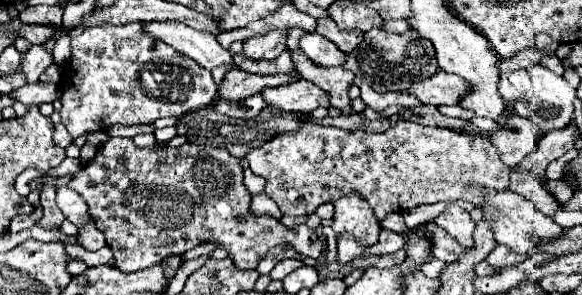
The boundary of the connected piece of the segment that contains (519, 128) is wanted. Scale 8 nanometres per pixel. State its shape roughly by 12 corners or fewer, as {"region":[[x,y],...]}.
{"region":[[522,116],[490,136],[500,158],[516,166],[536,148],[540,130]]}

